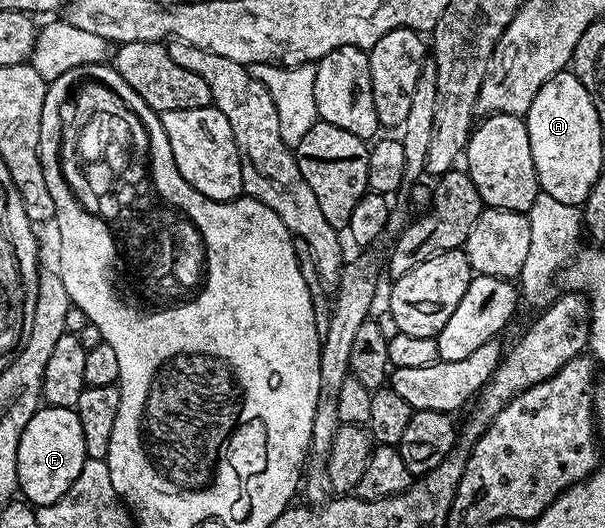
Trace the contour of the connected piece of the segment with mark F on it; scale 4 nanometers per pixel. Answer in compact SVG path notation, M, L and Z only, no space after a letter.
M39 406L32 421L24 425L24 433L20 433L20 449L16 449L16 473L21 498L35 508L60 501L76 477L80 477L80 469L84 469L86 460L84 429L80 429L77 410L73 407Z

